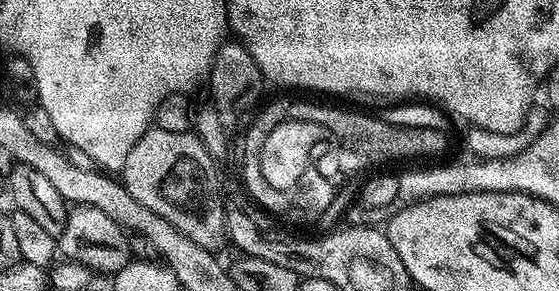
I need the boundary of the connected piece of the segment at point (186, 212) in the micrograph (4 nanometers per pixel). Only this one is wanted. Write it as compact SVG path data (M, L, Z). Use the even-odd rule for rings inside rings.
M150 126L149 130L135 141L131 153L127 153L127 161L119 172L120 182L124 183L127 193L139 205L147 205L151 213L159 213L163 221L171 221L179 233L187 233L195 245L203 245L203 249L217 253L221 246L226 246L225 209L226 204L221 201L221 187L217 184L217 169L214 159L207 153L207 149L196 134L184 131L183 133L167 133L167 129Z

